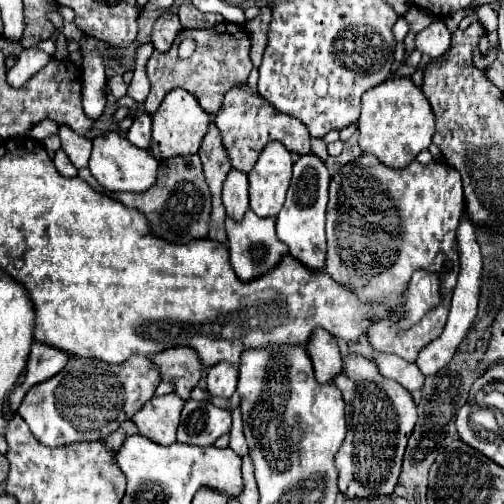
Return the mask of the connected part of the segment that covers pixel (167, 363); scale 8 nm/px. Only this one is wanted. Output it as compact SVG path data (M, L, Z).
M178 346L158 352L152 356L152 362L158 366L162 380L174 384L174 392L182 400L186 400L190 396L190 390L198 386L200 374L204 370L202 362L188 346Z

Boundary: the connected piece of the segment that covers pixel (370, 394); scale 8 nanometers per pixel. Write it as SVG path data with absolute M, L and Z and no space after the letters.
M360 354L344 358L344 372L334 378L346 402L346 438L336 454L338 488L346 498L368 498L392 494L400 470L408 436L416 424L416 404L408 390L394 380L386 380L374 362Z

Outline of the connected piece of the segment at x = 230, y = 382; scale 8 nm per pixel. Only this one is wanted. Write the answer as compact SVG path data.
M222 362L206 372L208 372L208 382L206 382L208 388L206 390L210 392L210 396L230 398L236 392L236 382L238 382L238 368L236 366Z

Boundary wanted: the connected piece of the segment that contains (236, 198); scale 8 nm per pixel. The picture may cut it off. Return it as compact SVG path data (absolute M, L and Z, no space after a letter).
M230 170L224 190L222 190L222 202L226 208L228 218L232 220L242 220L242 216L248 212L248 180L244 172Z

